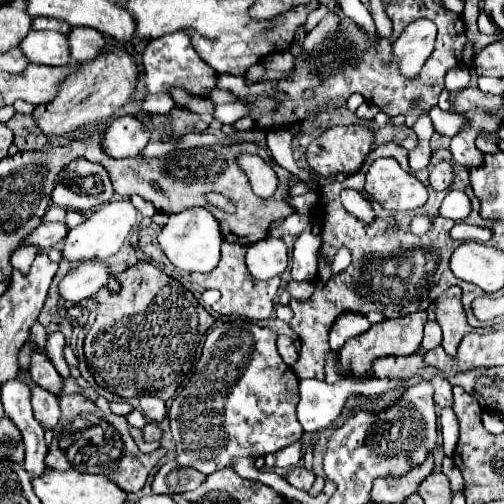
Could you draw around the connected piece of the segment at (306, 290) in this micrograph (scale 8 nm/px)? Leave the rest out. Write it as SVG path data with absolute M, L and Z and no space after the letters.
M290 281L290 283L286 285L286 289L292 293L292 297L294 297L294 299L306 301L306 299L312 295L314 285L312 285L312 281L306 281L306 283L296 283L296 281Z

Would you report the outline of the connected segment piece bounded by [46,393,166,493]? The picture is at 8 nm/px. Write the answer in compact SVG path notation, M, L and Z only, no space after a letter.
M80 393L62 395L60 397L60 425L54 429L54 441L48 451L48 467L58 471L80 471L80 473L102 473L108 479L116 481L126 493L138 493L150 471L156 467L156 463L166 455L164 449L158 449L150 455L144 455L134 439L130 437L130 429L124 417L114 413L104 413L98 409L98 405Z

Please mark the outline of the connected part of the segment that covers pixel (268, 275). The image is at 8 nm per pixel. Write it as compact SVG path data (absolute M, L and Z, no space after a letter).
M266 237L246 249L246 267L256 279L272 279L288 267L286 243L278 237Z

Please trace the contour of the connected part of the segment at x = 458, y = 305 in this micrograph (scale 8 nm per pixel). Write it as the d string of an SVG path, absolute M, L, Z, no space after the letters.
M450 287L446 293L438 297L436 305L436 321L444 331L444 349L450 357L456 357L458 345L466 333L477 331L474 327L468 325L466 313L462 309L462 289L460 287Z

